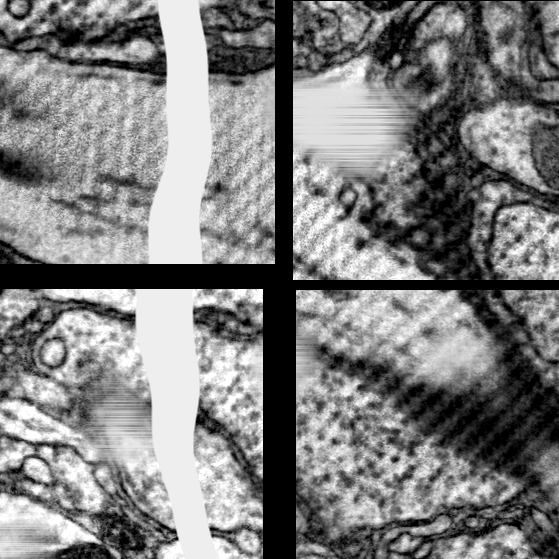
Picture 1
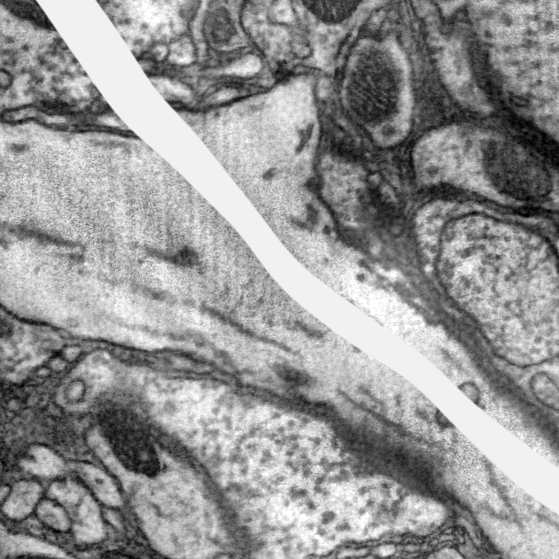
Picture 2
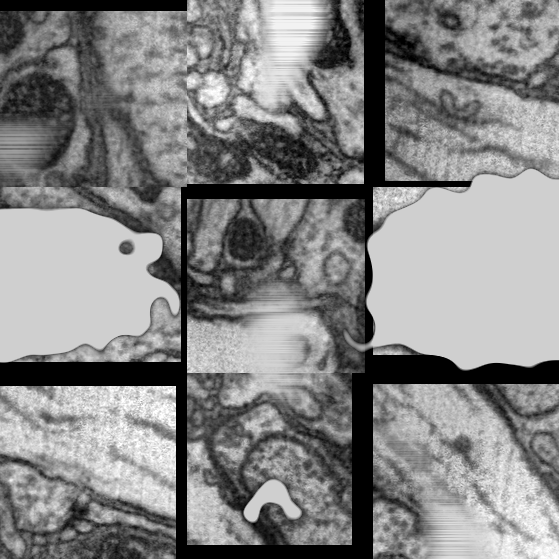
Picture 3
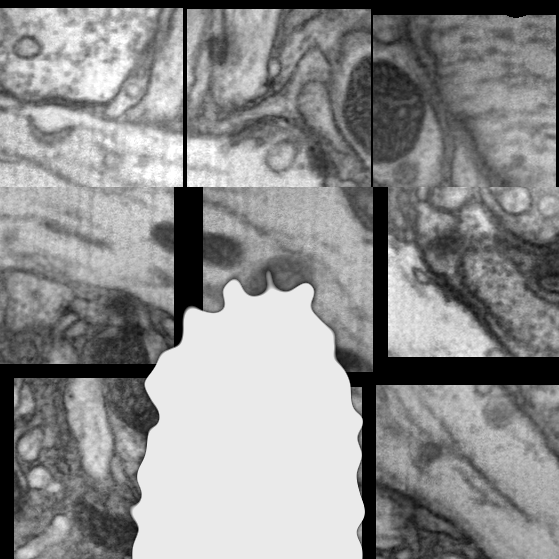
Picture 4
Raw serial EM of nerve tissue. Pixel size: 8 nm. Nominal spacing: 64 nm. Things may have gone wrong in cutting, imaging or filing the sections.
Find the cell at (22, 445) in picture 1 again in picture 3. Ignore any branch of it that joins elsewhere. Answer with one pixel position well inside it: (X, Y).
(215, 91)

